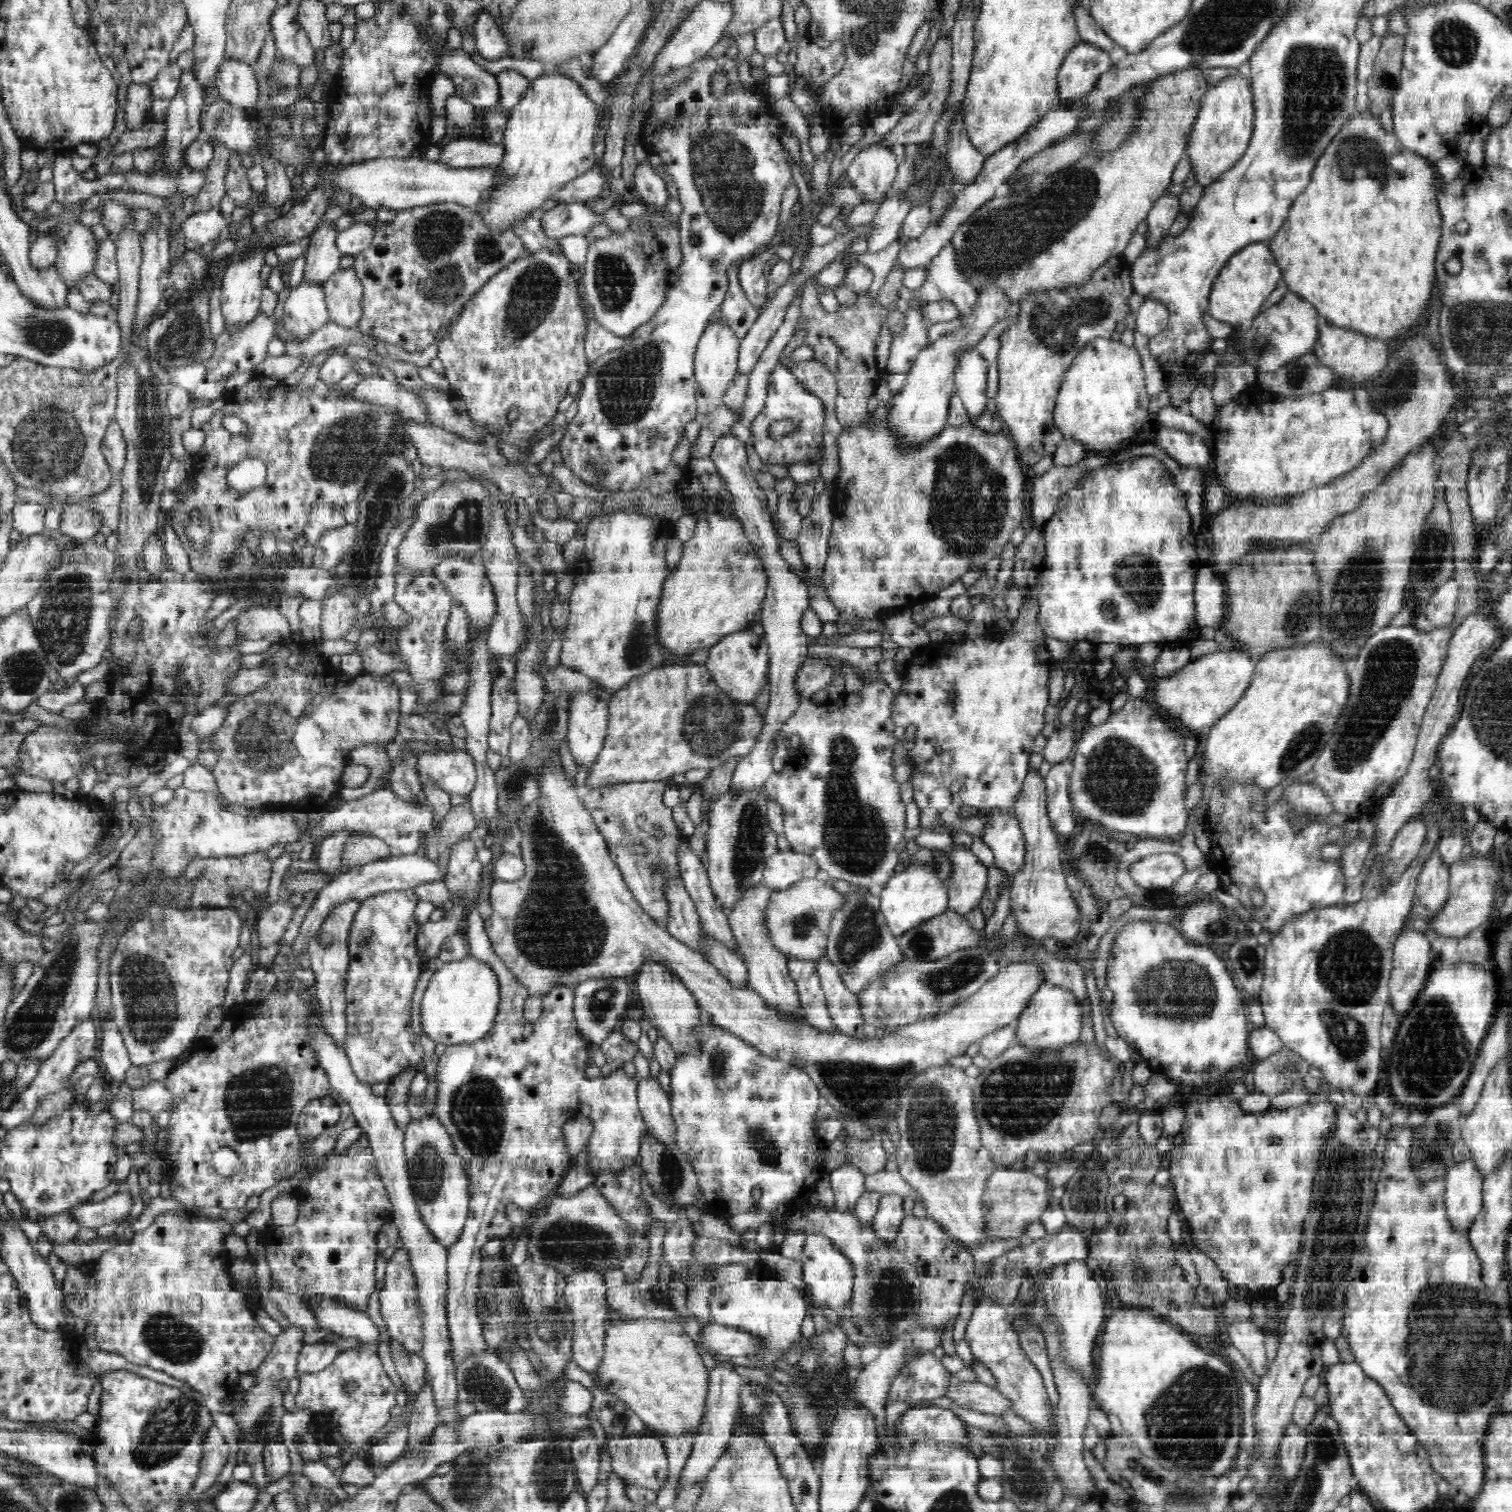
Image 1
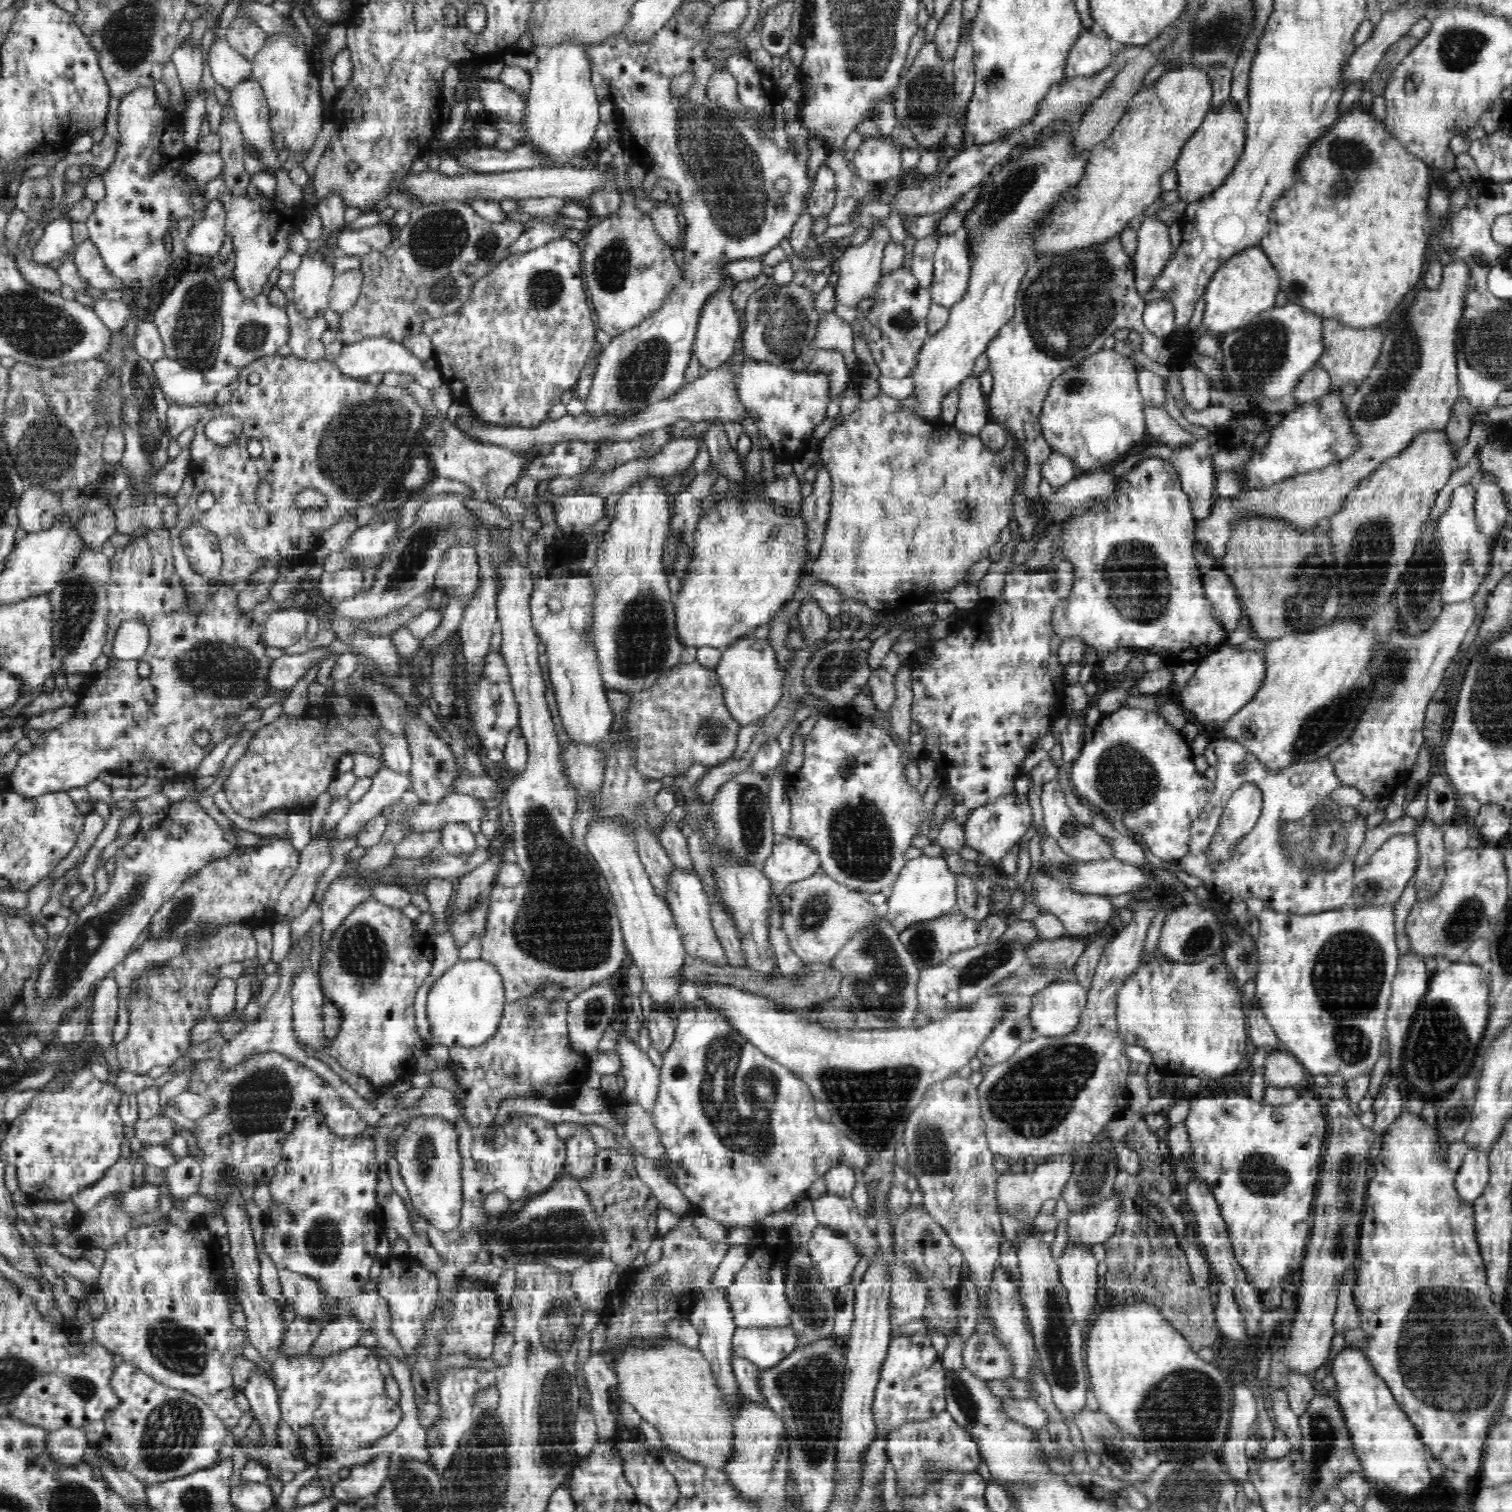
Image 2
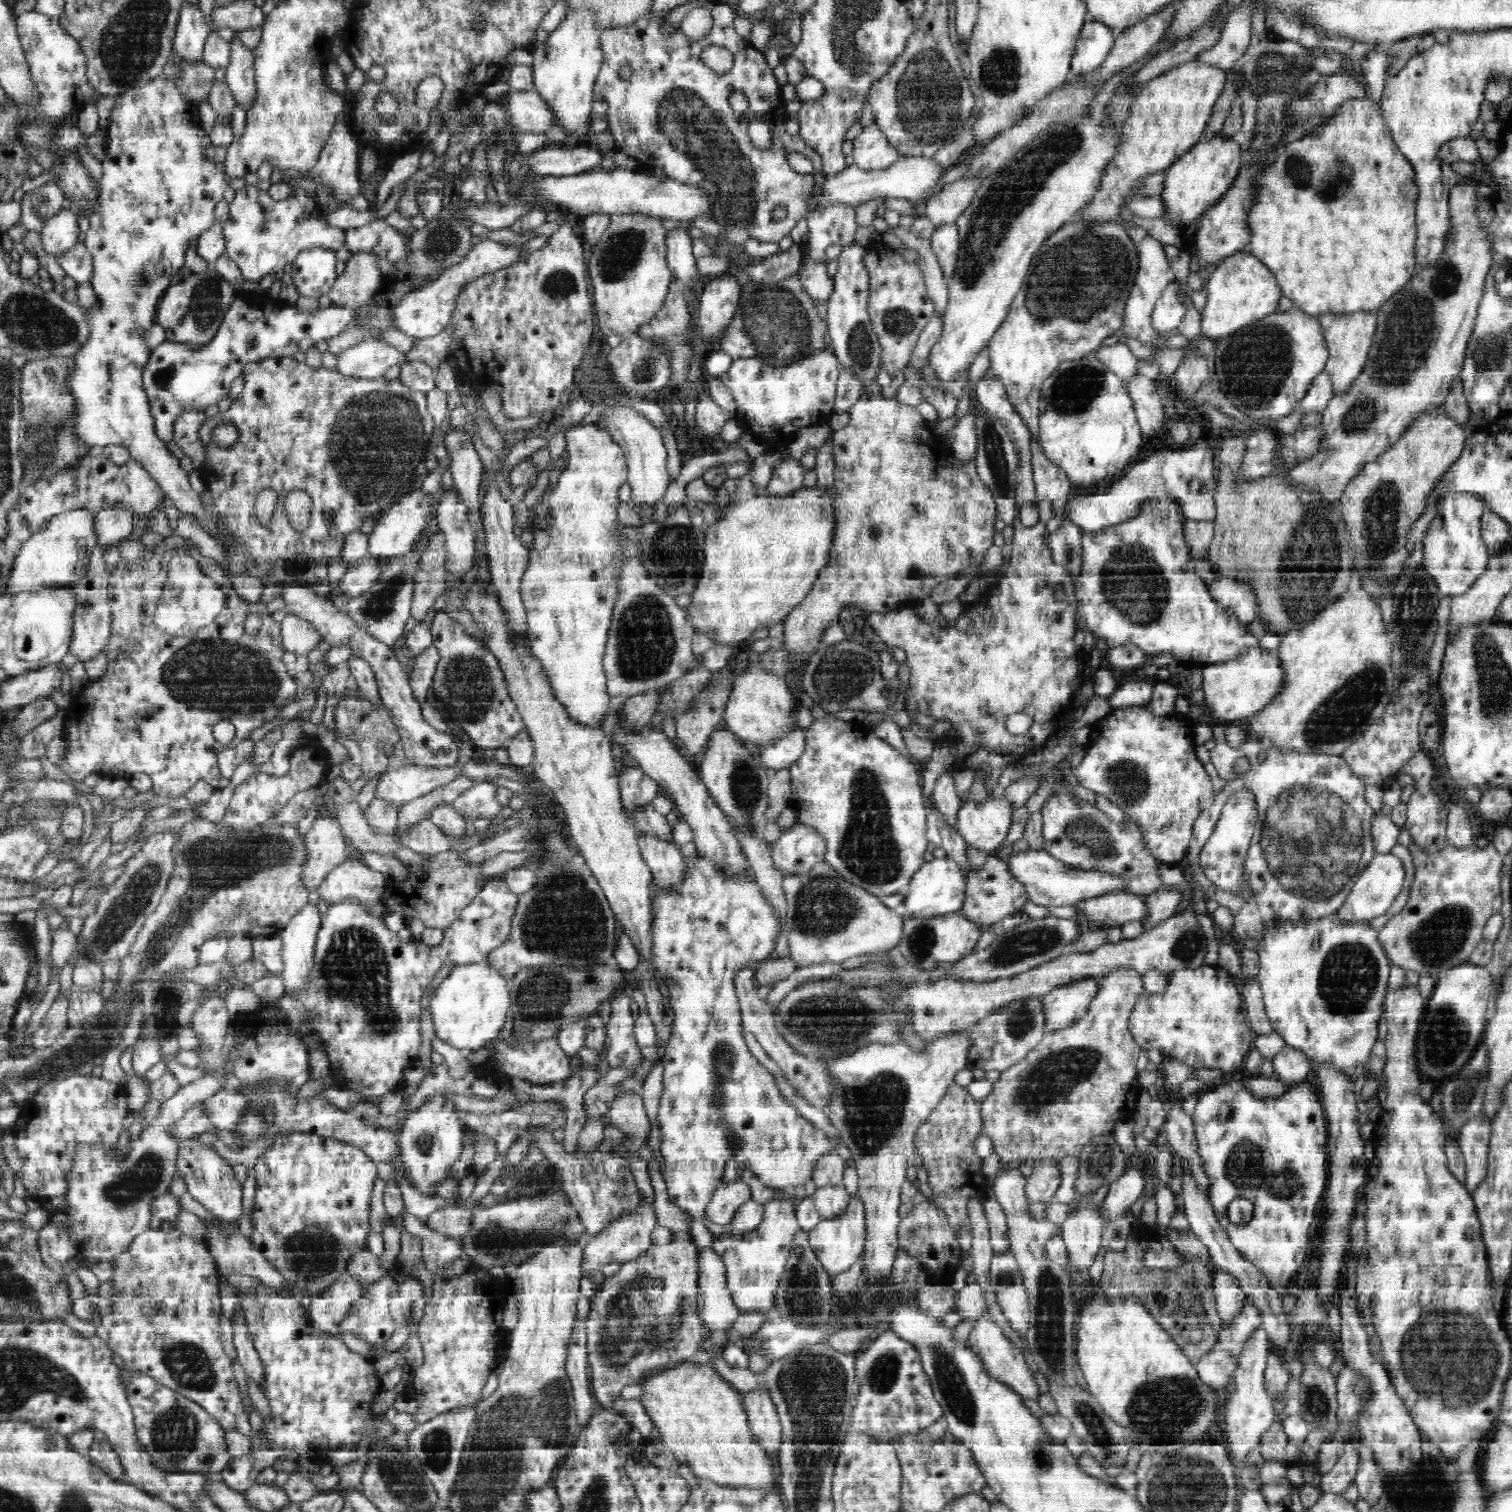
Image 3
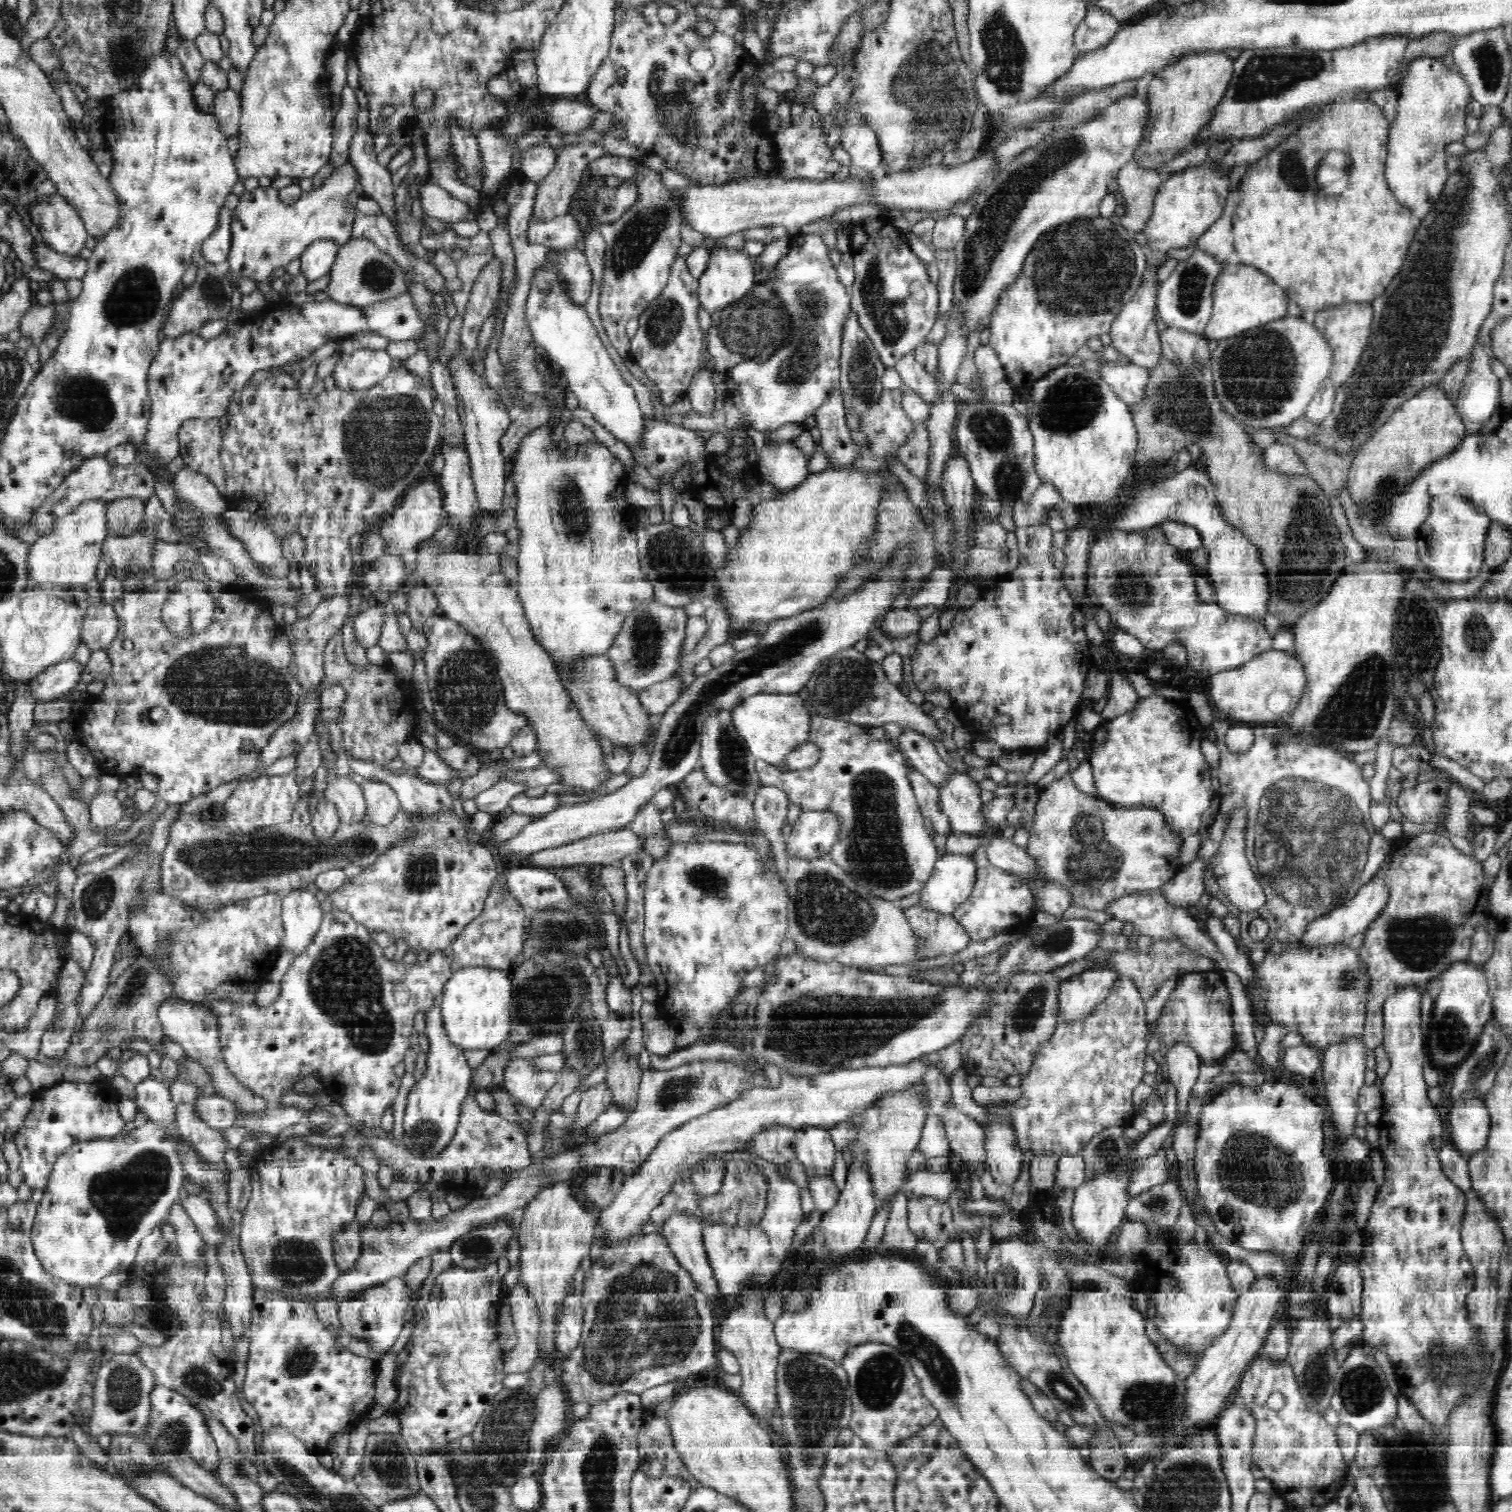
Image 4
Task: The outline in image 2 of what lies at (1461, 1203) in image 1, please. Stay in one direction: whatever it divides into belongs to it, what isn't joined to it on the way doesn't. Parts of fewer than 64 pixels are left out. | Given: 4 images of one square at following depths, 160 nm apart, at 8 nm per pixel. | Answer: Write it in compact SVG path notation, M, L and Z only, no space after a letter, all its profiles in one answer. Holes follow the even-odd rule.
M1469 1147L1455 1179L1459 1200L1462 1204L1473 1204L1484 1193L1489 1181L1489 1152Z

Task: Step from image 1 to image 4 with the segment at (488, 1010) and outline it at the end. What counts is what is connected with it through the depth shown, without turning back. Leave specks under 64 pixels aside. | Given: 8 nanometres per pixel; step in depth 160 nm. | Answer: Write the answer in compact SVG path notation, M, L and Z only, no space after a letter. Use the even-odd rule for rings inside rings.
M470 966L456 970L446 982L438 1001L442 1022L450 1041L466 1050L496 1050L511 1030L512 983L507 970Z

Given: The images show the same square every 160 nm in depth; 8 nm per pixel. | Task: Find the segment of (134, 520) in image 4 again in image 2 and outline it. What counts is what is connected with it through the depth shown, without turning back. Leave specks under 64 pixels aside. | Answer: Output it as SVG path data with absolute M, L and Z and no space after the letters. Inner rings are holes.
M87 511L75 524L74 529L80 533L86 546L101 548L106 540L110 540L110 536L116 534L114 511Z

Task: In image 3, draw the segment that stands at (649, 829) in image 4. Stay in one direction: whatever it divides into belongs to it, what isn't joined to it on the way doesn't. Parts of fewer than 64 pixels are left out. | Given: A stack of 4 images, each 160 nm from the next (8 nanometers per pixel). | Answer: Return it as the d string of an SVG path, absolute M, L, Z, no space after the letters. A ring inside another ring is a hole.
M639 833L637 843L642 858L653 874L654 884L662 889L671 889L682 884L687 873L687 862L680 853L679 846L672 841Z

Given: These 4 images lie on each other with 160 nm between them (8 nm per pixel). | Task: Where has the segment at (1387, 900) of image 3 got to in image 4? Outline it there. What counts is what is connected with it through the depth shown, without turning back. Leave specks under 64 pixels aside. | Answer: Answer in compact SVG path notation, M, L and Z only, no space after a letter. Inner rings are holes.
M1381 876L1369 877L1366 884L1360 887L1350 902L1345 902L1338 906L1336 910L1331 910L1330 914L1322 915L1307 926L1301 941L1310 947L1331 946L1334 942L1344 942L1346 938L1352 938L1356 934L1365 933L1368 925L1380 914L1387 903L1389 897L1389 888Z

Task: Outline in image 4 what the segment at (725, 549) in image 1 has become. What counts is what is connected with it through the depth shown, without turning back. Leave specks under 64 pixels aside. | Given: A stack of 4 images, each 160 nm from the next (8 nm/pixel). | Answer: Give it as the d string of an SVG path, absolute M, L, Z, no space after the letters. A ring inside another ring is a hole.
M849 467L810 474L802 484L795 486L778 498L755 503L752 526L740 538L736 550L726 556L726 566L716 572L718 588L728 604L732 630L742 630L750 622L790 618L826 602L830 592L838 586L838 578L859 560L866 551L867 542L874 535L878 504L882 502L884 482L874 474L860 474Z

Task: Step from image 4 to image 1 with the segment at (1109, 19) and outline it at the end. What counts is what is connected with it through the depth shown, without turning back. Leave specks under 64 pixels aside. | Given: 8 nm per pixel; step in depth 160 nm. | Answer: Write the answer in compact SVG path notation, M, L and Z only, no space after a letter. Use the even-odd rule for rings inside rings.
M1086 42L1070 49L1058 70L1059 107L1072 108L1089 95L1102 74L1113 67L1111 53Z

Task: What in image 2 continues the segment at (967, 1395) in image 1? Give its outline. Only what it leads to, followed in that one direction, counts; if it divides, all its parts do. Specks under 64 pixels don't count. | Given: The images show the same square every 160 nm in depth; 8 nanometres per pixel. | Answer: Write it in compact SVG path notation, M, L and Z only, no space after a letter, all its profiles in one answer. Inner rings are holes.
M1014 1397L1000 1398L1002 1411L1016 1423L1030 1428L1033 1431L1048 1429L1048 1414L1036 1403L1030 1400L1018 1400Z

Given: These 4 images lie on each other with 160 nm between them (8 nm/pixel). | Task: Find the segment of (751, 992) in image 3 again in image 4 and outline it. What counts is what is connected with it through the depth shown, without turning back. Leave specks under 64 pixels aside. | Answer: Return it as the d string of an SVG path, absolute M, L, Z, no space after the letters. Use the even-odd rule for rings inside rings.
M914 1059L904 1065L885 1067L864 1067L857 1069L836 1069L812 1076L792 1076L781 1073L781 1083L777 1088L760 1088L746 1091L738 1100L718 1106L693 1118L690 1122L665 1134L659 1144L650 1152L644 1165L636 1174L625 1176L622 1188L616 1198L597 1213L595 1236L602 1242L602 1248L616 1241L627 1241L636 1235L643 1235L642 1227L650 1223L651 1213L660 1206L664 1196L674 1184L684 1178L687 1166L696 1165L714 1155L743 1151L754 1134L766 1126L790 1126L801 1128L805 1125L831 1128L846 1122L854 1114L860 1114L871 1103L878 1102L890 1090L903 1090L914 1082L922 1082L926 1074L926 1062Z

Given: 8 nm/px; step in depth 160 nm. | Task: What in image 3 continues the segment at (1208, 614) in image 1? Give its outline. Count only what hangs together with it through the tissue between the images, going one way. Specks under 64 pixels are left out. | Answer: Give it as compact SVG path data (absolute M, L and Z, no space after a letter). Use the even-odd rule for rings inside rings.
M1222 578L1208 586L1208 593L1218 604L1234 611L1240 623L1248 625L1258 619L1258 601L1254 602L1254 591L1246 582L1238 582L1238 578Z

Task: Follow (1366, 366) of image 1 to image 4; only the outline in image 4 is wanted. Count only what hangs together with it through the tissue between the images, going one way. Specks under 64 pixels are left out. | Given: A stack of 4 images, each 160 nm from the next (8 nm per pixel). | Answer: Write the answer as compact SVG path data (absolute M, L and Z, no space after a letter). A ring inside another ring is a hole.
M1352 302L1352 304L1336 305L1319 310L1312 320L1328 341L1333 352L1333 364L1330 370L1330 380L1336 389L1342 387L1352 376L1365 346L1368 344L1371 325L1373 322L1373 308L1371 303Z

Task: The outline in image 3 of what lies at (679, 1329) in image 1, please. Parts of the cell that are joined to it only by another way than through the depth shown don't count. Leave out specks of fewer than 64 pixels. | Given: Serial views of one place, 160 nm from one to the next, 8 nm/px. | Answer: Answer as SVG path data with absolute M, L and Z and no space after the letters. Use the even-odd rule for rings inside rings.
M682 1362L676 1368L662 1374L654 1374L644 1382L642 1405L661 1435L662 1447L671 1450L681 1463L687 1464L700 1478L707 1478L722 1486L734 1488L757 1488L758 1490L779 1491L776 1468L766 1456L766 1449L755 1441L751 1434L748 1417L744 1410L740 1391L713 1369L712 1363Z

